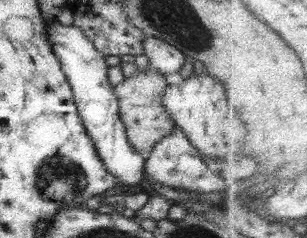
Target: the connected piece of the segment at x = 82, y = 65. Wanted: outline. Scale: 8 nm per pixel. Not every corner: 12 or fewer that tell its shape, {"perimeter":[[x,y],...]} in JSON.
{"perimeter":[[45,20],[78,114],[116,186],[142,182],[106,56],[77,27]]}

